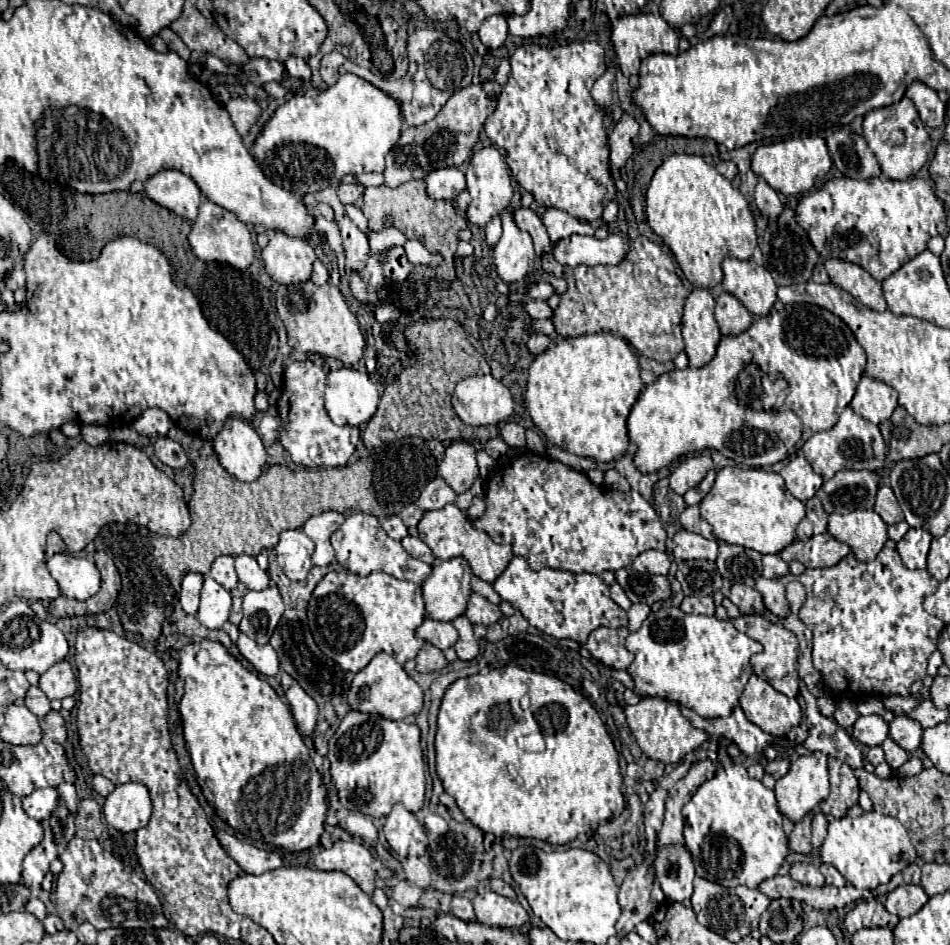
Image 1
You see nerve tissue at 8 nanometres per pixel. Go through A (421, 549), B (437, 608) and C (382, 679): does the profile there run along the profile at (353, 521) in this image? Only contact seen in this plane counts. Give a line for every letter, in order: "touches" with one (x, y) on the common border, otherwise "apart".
A: touches (412, 556)
B: touches (429, 575)
C: apart

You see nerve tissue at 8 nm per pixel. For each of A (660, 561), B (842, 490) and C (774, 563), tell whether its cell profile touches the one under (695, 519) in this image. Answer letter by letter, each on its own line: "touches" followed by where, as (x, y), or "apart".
A: apart
B: apart
C: apart

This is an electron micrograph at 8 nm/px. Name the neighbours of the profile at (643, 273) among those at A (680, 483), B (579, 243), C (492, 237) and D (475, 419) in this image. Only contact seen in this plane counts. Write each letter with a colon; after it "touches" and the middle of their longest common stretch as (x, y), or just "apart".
A: apart
B: touches (600, 264)
C: apart
D: apart

